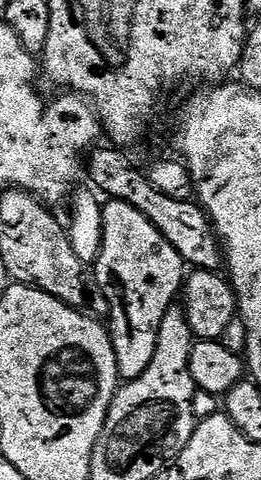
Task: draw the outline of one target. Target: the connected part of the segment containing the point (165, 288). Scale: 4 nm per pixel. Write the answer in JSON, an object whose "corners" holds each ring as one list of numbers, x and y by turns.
{"corners":[[107,199,101,205,103,236,99,256,93,265,104,298,110,304,108,331,116,354,118,375,123,381,135,380,148,370,152,354,156,354,156,338,164,314,179,299,184,288,184,262,176,254,176,246,136,210,123,200]]}

